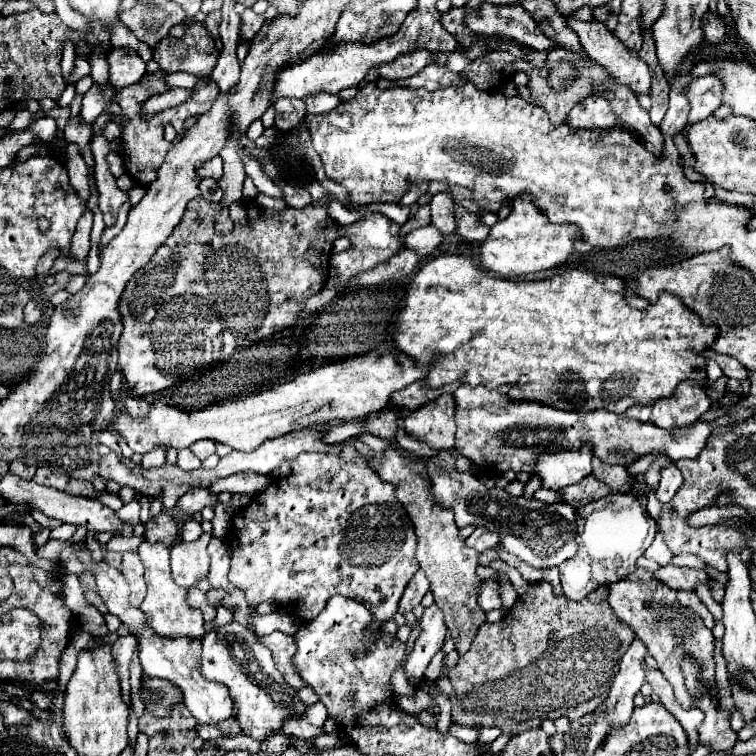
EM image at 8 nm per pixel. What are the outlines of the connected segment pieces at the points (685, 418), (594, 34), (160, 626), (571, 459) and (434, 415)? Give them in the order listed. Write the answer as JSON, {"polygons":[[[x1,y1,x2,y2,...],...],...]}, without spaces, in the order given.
{"polygons":[[[682,381,672,397,664,397,652,407,652,423,662,429,688,427,702,413,710,409,712,401,704,385,696,381]],[[568,17,568,19,566,19,566,25,568,25,572,31,576,31,582,49,586,51,586,55,588,55,594,63,606,67,620,83,630,85,630,89,632,89,634,93,648,93,648,91,650,91,650,69,648,69,648,65,646,65,634,51,630,51,606,25,602,25,602,23,596,21,596,19,592,19,592,21,578,21,578,19,574,19,574,17]],[[146,539,138,547,138,555,144,563,146,577,146,599,140,605,142,613,148,617,152,629,162,637,186,637,186,639,202,639,204,637,204,619,198,609,186,605,186,589,178,587,170,577,168,565,168,549,162,543,148,543]],[[588,445,582,449,570,449,560,453,542,453,536,463,532,475,540,479,546,489,558,491,566,485,580,483,584,477,592,473,592,451]],[[450,393,422,405,402,421,406,435,416,441,424,441,430,449,452,449,454,447,454,397]]]}

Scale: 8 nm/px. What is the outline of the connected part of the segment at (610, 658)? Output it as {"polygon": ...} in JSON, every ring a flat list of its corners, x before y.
{"polygon":[[548,581,530,583,528,591,518,597,514,607,498,623,484,623,472,641,472,647,462,655,450,671,450,683,456,689,452,699,452,721,460,725,498,727,502,733,518,735,528,729,538,729,544,719,568,717,570,721,596,711,608,697,608,685,616,675,624,649,632,643,634,631,620,621,606,601,608,585,600,585,582,601,568,601,556,595]]}

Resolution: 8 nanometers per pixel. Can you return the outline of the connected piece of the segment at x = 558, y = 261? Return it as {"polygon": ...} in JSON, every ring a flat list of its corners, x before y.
{"polygon":[[518,197,512,203,510,215,504,221,498,221,484,239,480,247,480,261,488,271,502,277,530,275,562,265,576,251,576,241,582,241,576,225,550,223,548,217,528,201,528,197]]}

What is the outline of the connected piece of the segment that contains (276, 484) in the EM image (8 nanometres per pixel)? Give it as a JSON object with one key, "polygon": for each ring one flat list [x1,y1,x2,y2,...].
{"polygon":[[300,453,294,461,292,461,292,473,288,477,280,477,274,479,266,491,258,493,252,503,248,507,244,507,238,515,232,517,232,529,228,535,230,541,230,573,228,573,228,581,238,587,244,595,246,601,252,609,256,609,262,601,270,601,276,605,290,605,294,603,294,613,300,621,312,621,312,617,316,617,326,601,332,595,344,595,344,597,352,597,358,601,364,601,364,605,368,605,368,609,374,613,376,623,382,625,384,621,392,619,394,613,398,611,398,601,408,585,408,581,412,579,412,575,418,571,418,561,416,561,416,535,414,535,414,525,404,509,404,505,396,499,396,487,392,483,384,483,380,481,380,477,366,465,364,459,356,459,354,463,342,463,340,457,336,455,324,455,324,453]]}

